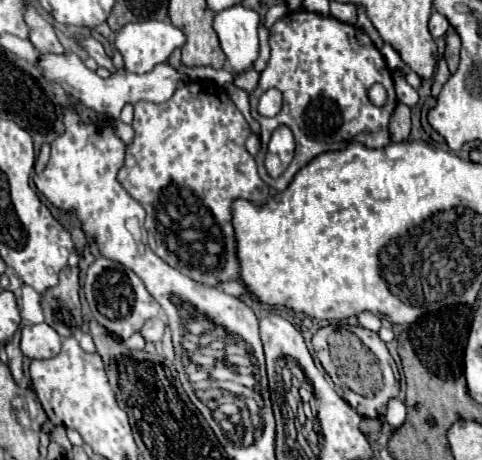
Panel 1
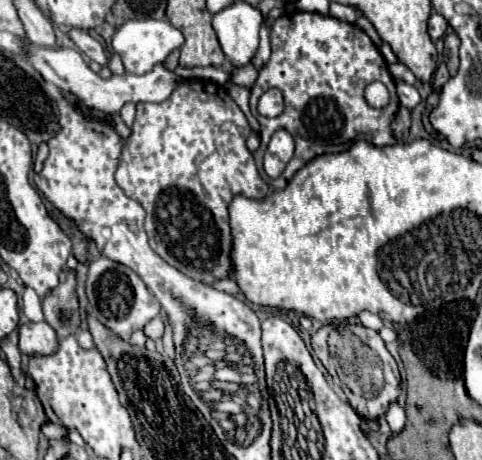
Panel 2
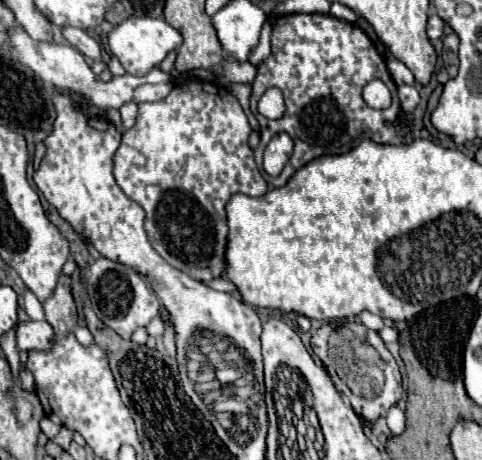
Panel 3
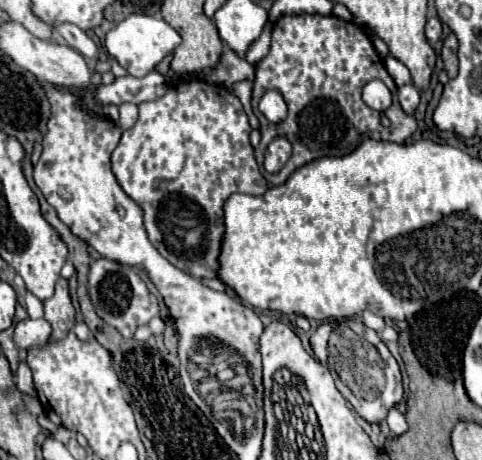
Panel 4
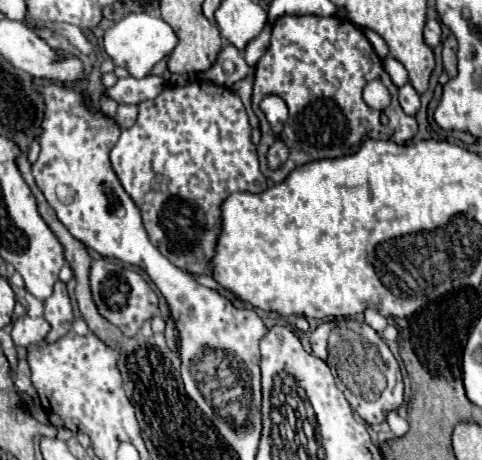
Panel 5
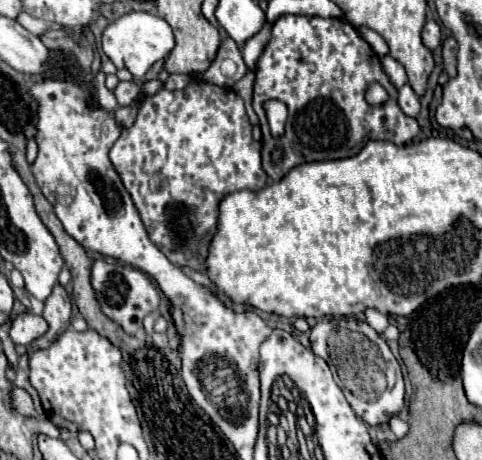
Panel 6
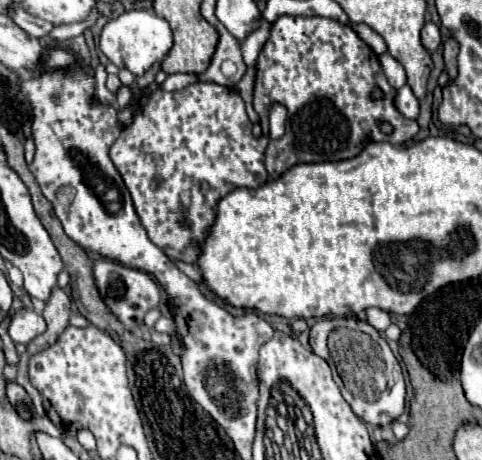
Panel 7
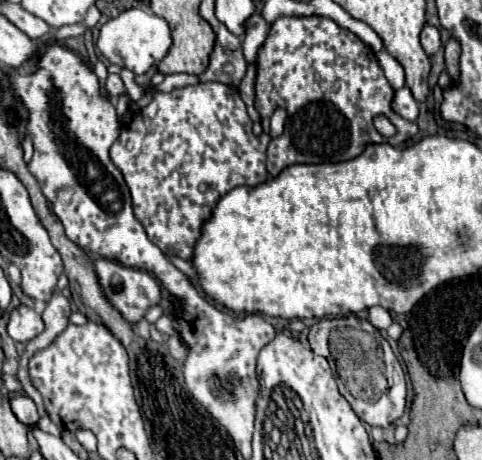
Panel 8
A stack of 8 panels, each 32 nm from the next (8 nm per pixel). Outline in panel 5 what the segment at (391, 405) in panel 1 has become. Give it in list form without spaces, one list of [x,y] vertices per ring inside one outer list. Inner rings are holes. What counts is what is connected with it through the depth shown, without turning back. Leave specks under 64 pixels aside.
[[[392,412],[392,414],[388,416],[388,424],[390,424],[390,430],[392,430],[398,438],[408,432],[408,422],[406,422],[404,418],[400,418],[398,412]]]

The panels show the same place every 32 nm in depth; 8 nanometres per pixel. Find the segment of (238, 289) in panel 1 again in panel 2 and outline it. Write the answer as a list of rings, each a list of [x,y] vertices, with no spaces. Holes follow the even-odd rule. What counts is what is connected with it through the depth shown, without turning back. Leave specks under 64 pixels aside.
[[[232,278],[216,280],[212,286],[218,288],[218,290],[222,290],[222,292],[228,292],[228,294],[240,294],[240,288],[238,288],[238,284],[236,284]]]

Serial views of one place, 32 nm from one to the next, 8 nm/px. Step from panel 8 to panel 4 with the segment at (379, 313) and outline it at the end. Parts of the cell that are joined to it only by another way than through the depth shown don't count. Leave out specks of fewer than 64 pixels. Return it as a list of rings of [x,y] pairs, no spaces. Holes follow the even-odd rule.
[[[366,310],[362,316],[364,316],[364,324],[366,324],[368,328],[372,328],[372,330],[376,330],[376,332],[382,332],[382,330],[384,330],[386,320],[384,320],[382,316],[378,316],[378,314],[370,312],[370,310]]]

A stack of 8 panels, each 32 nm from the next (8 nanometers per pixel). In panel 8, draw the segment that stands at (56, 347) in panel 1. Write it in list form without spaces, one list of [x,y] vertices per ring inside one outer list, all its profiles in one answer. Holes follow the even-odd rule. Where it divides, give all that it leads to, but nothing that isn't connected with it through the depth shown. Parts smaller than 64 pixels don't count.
[[[20,304],[16,310],[10,312],[8,320],[8,334],[16,342],[28,342],[34,336],[38,336],[44,330],[44,322],[40,314],[36,314],[32,308]]]

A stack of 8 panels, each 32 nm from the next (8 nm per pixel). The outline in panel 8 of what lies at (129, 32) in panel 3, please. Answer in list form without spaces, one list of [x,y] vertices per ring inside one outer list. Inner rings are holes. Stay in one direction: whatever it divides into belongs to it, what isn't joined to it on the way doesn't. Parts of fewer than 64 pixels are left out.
[[[130,8],[118,14],[116,18],[110,18],[102,28],[96,46],[100,48],[102,56],[122,68],[132,70],[134,74],[144,74],[150,66],[158,64],[172,46],[172,36],[168,22],[160,16],[156,16],[150,10],[144,8]]]

